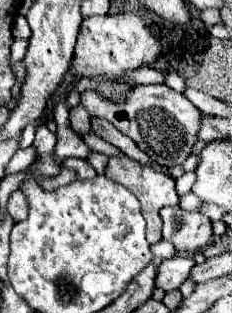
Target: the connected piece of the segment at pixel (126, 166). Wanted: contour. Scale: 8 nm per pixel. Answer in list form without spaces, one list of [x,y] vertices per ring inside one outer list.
[[[111,157],[107,163],[107,169],[105,169],[105,175],[109,179],[113,179],[115,183],[121,183],[123,187],[127,187],[129,191],[135,193],[135,197],[141,201],[141,213],[147,221],[147,241],[149,243],[161,241],[159,211],[161,211],[161,207],[167,207],[167,205],[179,205],[179,195],[175,191],[175,179],[171,175],[165,175],[165,173],[155,171],[151,167],[143,167],[129,157]]]

